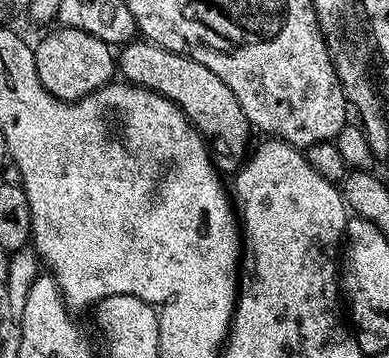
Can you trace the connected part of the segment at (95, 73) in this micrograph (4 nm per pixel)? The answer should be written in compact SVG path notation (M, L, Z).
M63 25L56 28L58 28L57 31L54 31L55 29L49 30L49 35L44 35L35 49L38 77L42 81L44 88L53 97L65 101L84 99L92 91L97 91L98 88L103 87L105 83L109 82L117 74L118 63L114 58L113 48L109 44L102 42L98 37L94 37L82 29L74 29Z

